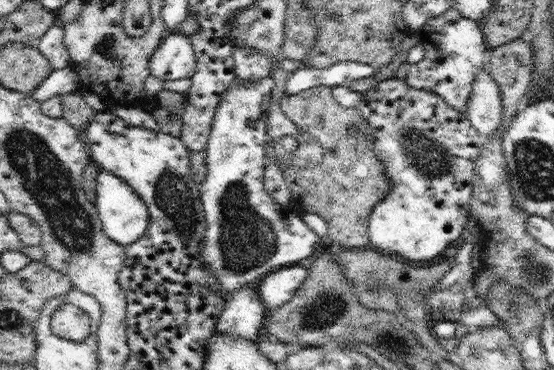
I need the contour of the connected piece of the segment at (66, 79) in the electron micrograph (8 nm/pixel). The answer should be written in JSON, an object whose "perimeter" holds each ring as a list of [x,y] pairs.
{"perimeter":[[[68,66],[51,72],[51,76],[47,80],[43,80],[42,85],[33,91],[31,96],[35,98],[35,101],[41,103],[54,95],[76,93],[80,89],[79,85],[79,75]]]}

